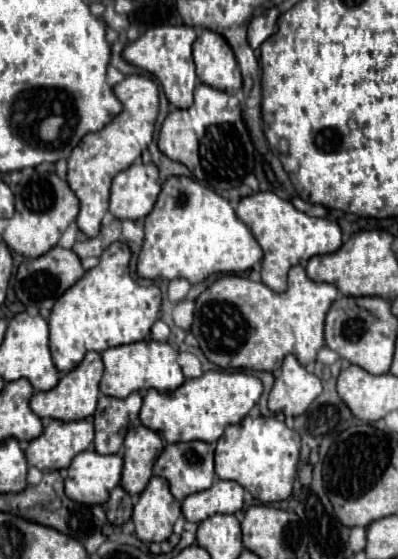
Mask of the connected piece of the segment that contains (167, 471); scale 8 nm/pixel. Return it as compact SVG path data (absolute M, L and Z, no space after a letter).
M204 441L166 445L154 463L154 475L164 477L170 483L170 493L178 501L188 497L190 493L204 491L214 481L214 447L210 443L204 443Z

